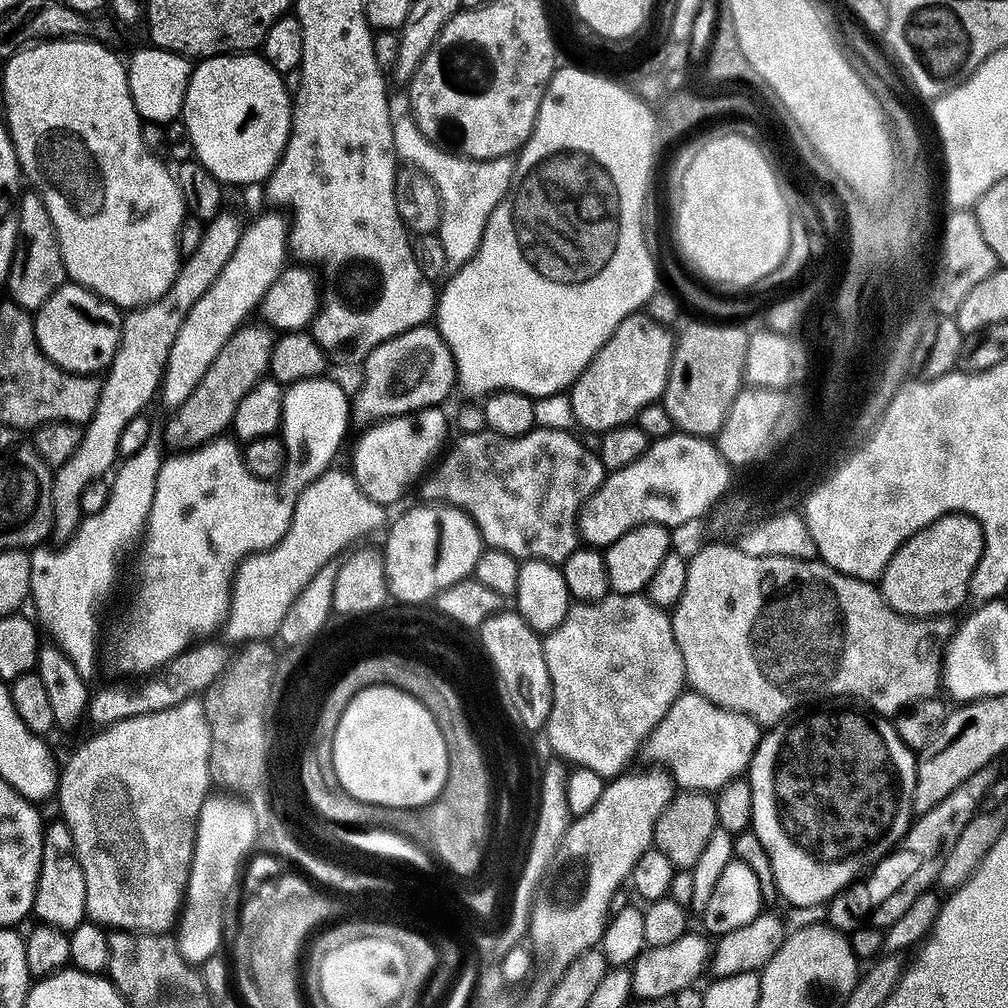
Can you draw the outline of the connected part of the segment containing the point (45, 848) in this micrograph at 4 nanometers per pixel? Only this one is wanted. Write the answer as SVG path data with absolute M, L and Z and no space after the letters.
M63 819L49 823L44 830L42 842L42 866L38 874L38 886L34 894L31 915L39 923L61 928L71 934L79 924L85 923L86 910L86 878L82 874L82 866L78 866L78 858L74 850L74 838L70 838L70 830Z

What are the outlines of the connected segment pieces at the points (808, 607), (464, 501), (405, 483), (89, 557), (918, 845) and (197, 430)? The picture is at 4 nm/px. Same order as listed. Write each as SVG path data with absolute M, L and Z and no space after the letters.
M732 542L730 544L708 544L690 556L682 598L675 608L671 609L670 615L674 638L678 642L678 650L682 650L687 687L691 691L702 694L702 698L706 698L726 710L746 714L761 726L778 724L805 706L812 706L817 702L827 702L833 698L855 700L871 708L872 711L879 712L881 716L895 717L896 713L901 712L907 704L935 697L941 691L944 649L947 648L954 631L953 621L948 616L913 618L898 614L885 602L884 595L880 593L880 589L875 583L842 574L819 559L784 556L751 557Z
M536 426L520 437L504 437L489 430L457 435L457 440L451 441L452 449L450 444L435 467L419 481L419 499L430 504L449 504L451 508L461 508L472 519L474 526L478 526L481 541L487 547L506 550L506 554L521 562L541 560L563 566L566 558L581 547L578 527L580 511L584 503L600 489L606 475L599 451L592 449L591 452L576 434L567 428Z
M440 406L423 408L421 412L392 416L365 427L368 429L357 438L356 445L352 448L350 471L358 487L371 500L391 506L395 500L400 500L407 494L412 483L413 487L429 471L430 465L441 455L449 439L450 420L449 417L448 420L444 417L444 410Z
M150 442L145 448L138 450L138 454L127 457L115 469L110 480L112 489L106 506L102 506L98 514L84 516L74 535L56 546L60 548L37 546L30 552L30 604L36 607L35 615L43 631L52 635L49 637L54 638L55 643L68 655L70 662L74 662L78 674L82 674L82 678L87 681L93 679L96 659L100 656L100 611L116 588L116 579L120 576L120 563L123 562L124 555L139 545L144 534L144 525L148 522L148 511L154 502L156 479L162 463L161 449L157 448L155 443Z
M990 763L982 770L974 770L974 774L970 774L970 778L962 782L962 786L950 790L950 794L946 794L946 798L942 798L938 806L919 813L908 827L903 840L867 873L864 879L868 880L861 879L849 884L827 901L827 923L842 933L850 934L859 928L886 930L894 922L898 922L898 918L902 918L914 898L929 891L933 887L932 883L940 880L942 862L946 862L954 841L962 835L966 822L970 822L970 818L981 811L984 795L1002 774L1001 769L996 767L995 763Z
M245 322L240 329L218 350L218 358L202 374L202 382L194 386L194 394L182 402L169 416L168 425L164 428L165 449L177 452L191 452L194 448L200 448L203 444L209 444L212 440L223 437L232 427L232 419L238 410L238 402L254 390L259 380L268 376L270 366L270 354L274 350L274 342L277 333L263 322Z

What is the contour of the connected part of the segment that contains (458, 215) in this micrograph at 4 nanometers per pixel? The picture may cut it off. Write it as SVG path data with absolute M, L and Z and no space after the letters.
M408 114L393 123L392 133L397 157L405 165L427 173L440 196L441 222L438 235L442 238L448 269L456 271L477 252L490 214L512 185L516 161L512 156L499 156L493 160L470 160L467 156L457 156L430 142Z

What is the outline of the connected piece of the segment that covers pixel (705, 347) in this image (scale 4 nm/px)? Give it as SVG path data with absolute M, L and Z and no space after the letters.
M700 322L688 324L675 337L670 374L662 403L670 414L673 429L687 436L715 437L734 398L745 387L744 363L748 349L749 333L743 332L736 322Z

